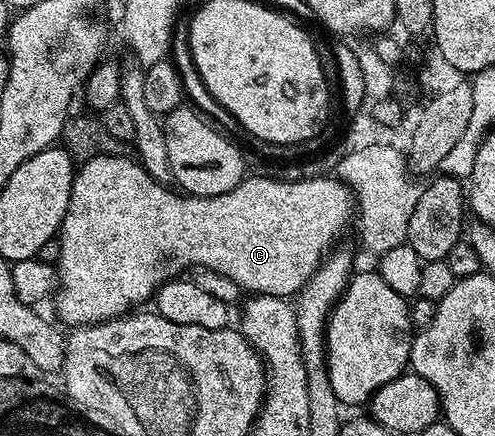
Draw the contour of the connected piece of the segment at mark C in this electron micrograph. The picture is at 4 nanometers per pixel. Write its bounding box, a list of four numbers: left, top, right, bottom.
[55,154,355,326]

